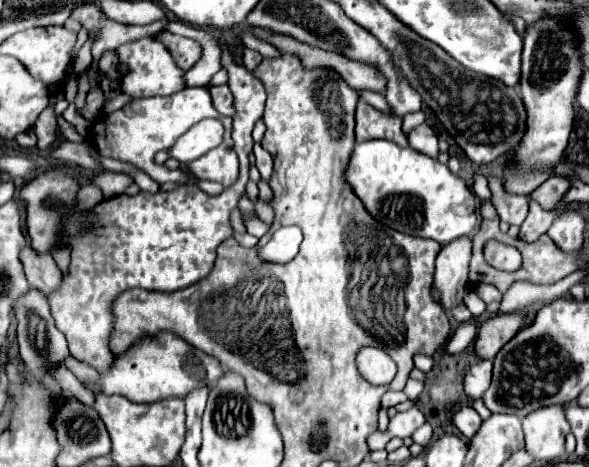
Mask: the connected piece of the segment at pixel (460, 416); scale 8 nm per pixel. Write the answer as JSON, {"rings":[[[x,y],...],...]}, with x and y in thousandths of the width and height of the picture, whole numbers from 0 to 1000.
{"rings":[[[784,872],[781,880],[771,887],[767,904],[781,919],[781,927],[784,927],[788,936],[795,936],[795,940],[798,940],[818,910],[818,897],[812,893],[812,884],[808,884],[801,872]]]}

